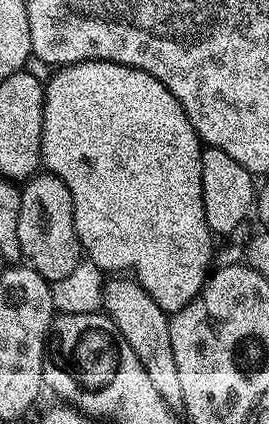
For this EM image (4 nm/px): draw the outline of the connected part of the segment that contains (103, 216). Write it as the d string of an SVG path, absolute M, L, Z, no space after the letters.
M111 61L71 63L54 70L52 78L45 84L41 162L44 170L48 174L59 177L71 193L75 233L81 242L84 258L94 262L105 273L132 272L137 282L143 285L143 289L147 289L147 293L151 293L155 305L159 305L159 309L163 309L167 313L183 309L183 305L187 305L196 295L201 294L201 287L209 278L211 264L214 262L215 236L209 230L207 217L203 213L202 150L201 138L195 133L181 102L166 89L163 81L151 77L151 73L143 73L143 69L135 69Z

